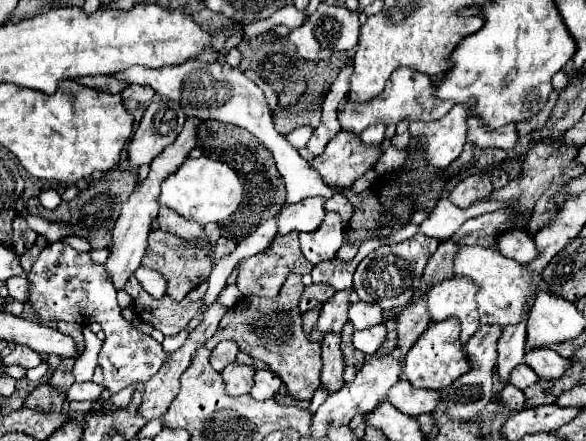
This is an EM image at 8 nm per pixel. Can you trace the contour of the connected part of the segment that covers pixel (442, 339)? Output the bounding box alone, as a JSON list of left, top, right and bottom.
[404,319,468,391]

